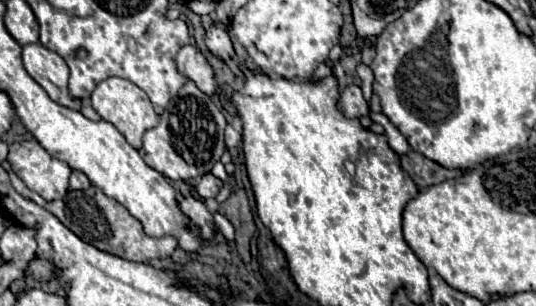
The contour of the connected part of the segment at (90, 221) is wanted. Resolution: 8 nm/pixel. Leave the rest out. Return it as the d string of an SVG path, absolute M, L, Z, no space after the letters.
M91 186L83 192L81 190L69 190L63 198L53 200L53 208L49 212L55 214L83 242L93 244L95 248L99 248L107 254L119 256L123 260L147 264L147 260L171 256L173 250L177 248L175 236L161 236L161 238L147 236L143 230L143 224L137 218L133 218L123 204L105 196L105 192L97 186Z

